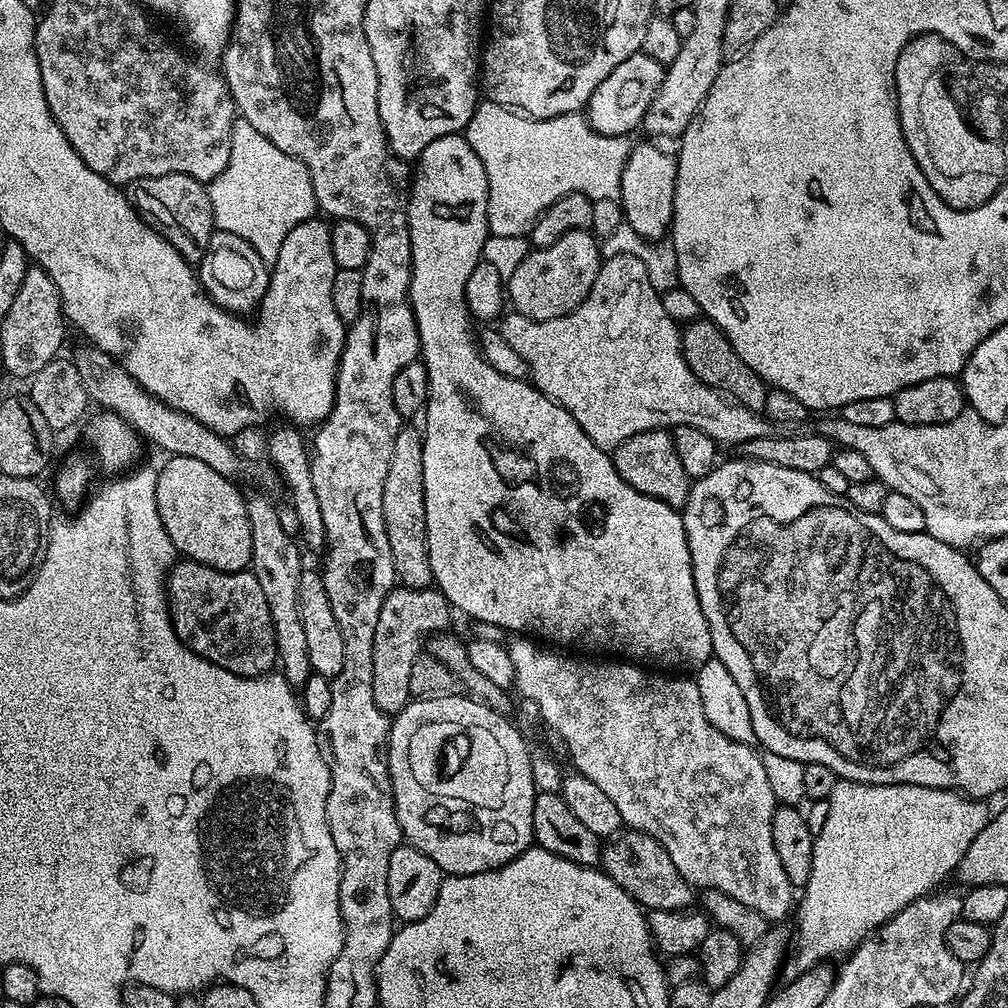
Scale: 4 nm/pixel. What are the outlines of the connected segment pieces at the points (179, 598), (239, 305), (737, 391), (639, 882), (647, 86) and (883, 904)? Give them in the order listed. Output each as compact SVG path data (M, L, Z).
M184 558L168 571L166 591L174 630L191 652L205 656L210 662L230 670L236 676L263 676L277 667L276 635L270 618L270 606L266 606L262 586L258 586L258 578L254 578L251 570L223 572Z
M216 230L212 233L206 254L198 261L198 275L204 294L218 307L227 312L248 314L244 312L251 313L260 307L260 300L268 289L270 268L262 258L258 258L250 242L238 238L238 234Z
M707 318L687 321L682 328L682 343L686 362L700 381L750 410L760 412L764 409L768 388L763 378L738 358L734 346L730 346L726 334L714 321Z
M624 830L609 839L602 848L602 871L606 873L630 898L640 903L648 912L674 910L682 912L693 907L693 885L684 878L681 868L674 866L670 854L648 832Z
M636 52L626 62L618 62L614 70L594 90L586 105L586 119L590 127L600 135L625 136L644 122L644 115L654 102L664 81L665 65L654 62L645 52Z
M837 779L834 790L830 790L828 795L828 813L826 823L822 830L815 833L812 842L812 861L810 862L810 878L802 885L804 897L799 897L798 912L800 917L796 920L796 932L794 928L794 951L787 957L782 969L783 975L788 978L801 976L804 972L811 972L827 956L836 956L839 952L848 954L855 949L856 945L862 940L867 940L875 933L881 924L885 924L892 916L897 916L903 908L910 906L910 902L920 900L939 889L940 884L948 875L955 873L959 869L962 858L966 850L970 850L970 842L982 834L982 830L988 825L990 811L988 812L987 803L971 796L965 796L962 792L953 792L951 788L927 788L926 786L914 786L913 784L863 784L853 780Z

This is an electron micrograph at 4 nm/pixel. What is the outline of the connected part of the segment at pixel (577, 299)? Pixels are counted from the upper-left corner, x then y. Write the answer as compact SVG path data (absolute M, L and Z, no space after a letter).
M591 231L562 234L558 242L545 248L533 247L526 258L506 278L506 296L511 307L531 320L549 320L573 312L590 294L602 263L600 245Z

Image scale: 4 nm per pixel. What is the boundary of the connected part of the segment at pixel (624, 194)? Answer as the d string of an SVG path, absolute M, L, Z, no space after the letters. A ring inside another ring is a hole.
M659 143L636 144L631 149L625 169L622 170L619 202L624 209L626 224L632 227L647 241L660 242L665 239L666 233L672 226L674 214L674 186L676 185L676 156L668 153L666 149L659 148Z

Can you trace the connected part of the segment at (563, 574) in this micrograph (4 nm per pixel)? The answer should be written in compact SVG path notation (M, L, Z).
M464 134L443 136L430 142L430 146L426 146L426 150L422 150L422 154L415 161L414 179L411 181L408 197L408 229L412 251L412 277L408 300L412 303L414 322L418 326L419 359L424 361L430 378L428 407L422 416L422 421L424 420L422 478L426 490L426 538L435 587L457 613L465 612L472 622L493 624L502 630L508 631L509 628L512 634L527 634L541 641L549 640L552 643L549 645L559 646L564 650L601 648L604 654L615 654L617 657L627 658L632 662L643 662L648 666L661 664L664 667L661 669L664 670L680 670L676 668L699 670L705 662L713 659L714 653L710 626L706 622L706 614L702 614L698 590L694 586L683 515L666 502L650 498L625 482L618 474L611 455L605 449L594 446L590 438L586 438L586 430L582 430L582 426L574 422L574 418L561 404L556 404L548 396L543 396L528 380L515 380L498 374L498 370L494 370L494 366L490 366L490 362L484 360L474 328L472 332L474 317L468 310L464 295L466 282L474 271L474 266L482 263L484 243L488 241L490 235L487 208L486 170L466 136Z

